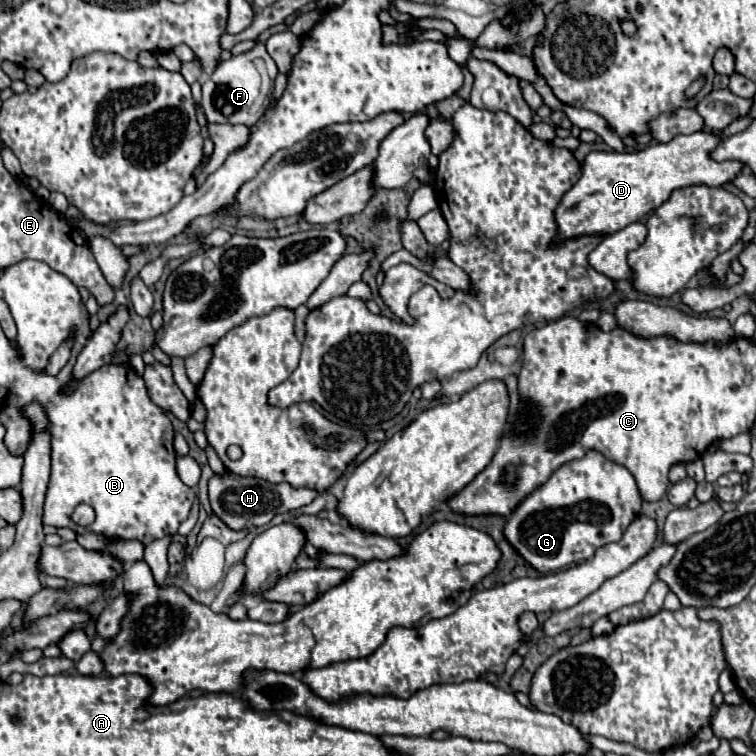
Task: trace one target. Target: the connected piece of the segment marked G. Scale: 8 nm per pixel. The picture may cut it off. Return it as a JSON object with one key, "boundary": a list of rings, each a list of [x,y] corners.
{"boundary":[[[589,450],[583,458],[571,460],[557,468],[551,478],[535,488],[507,516],[503,534],[519,556],[541,574],[591,560],[597,546],[619,542],[627,526],[639,516],[643,498],[633,474],[605,458],[597,450]]]}

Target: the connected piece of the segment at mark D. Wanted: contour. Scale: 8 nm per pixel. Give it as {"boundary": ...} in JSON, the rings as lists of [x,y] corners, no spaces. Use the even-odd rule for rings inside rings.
{"boundary":[[[695,132],[693,136],[675,136],[665,144],[651,144],[639,152],[589,152],[581,178],[565,192],[555,208],[557,236],[551,246],[555,248],[581,236],[615,234],[659,208],[669,200],[673,190],[685,186],[723,186],[731,182],[739,174],[741,164],[709,160],[709,152],[717,142],[719,138],[713,134]]]}

